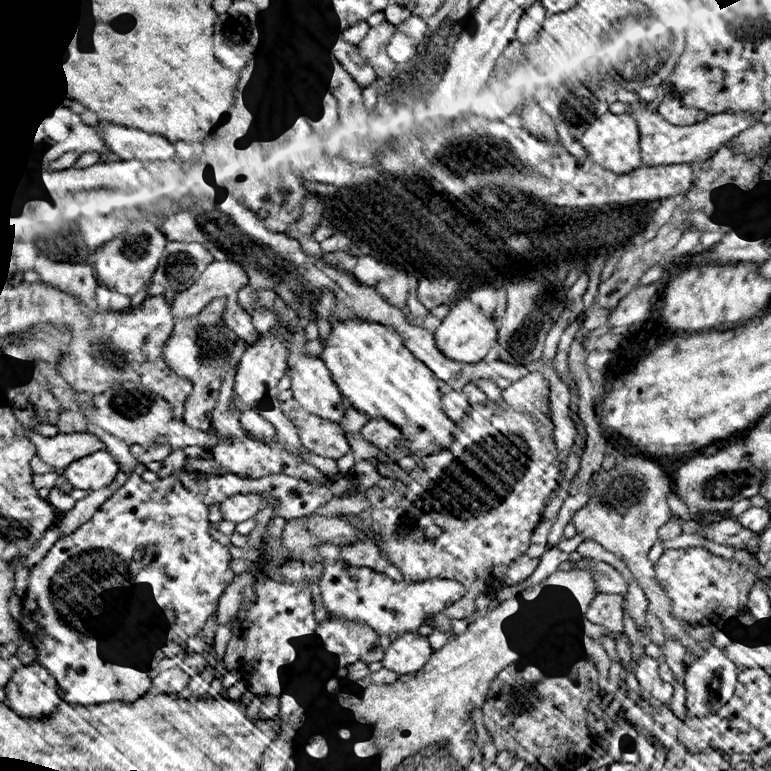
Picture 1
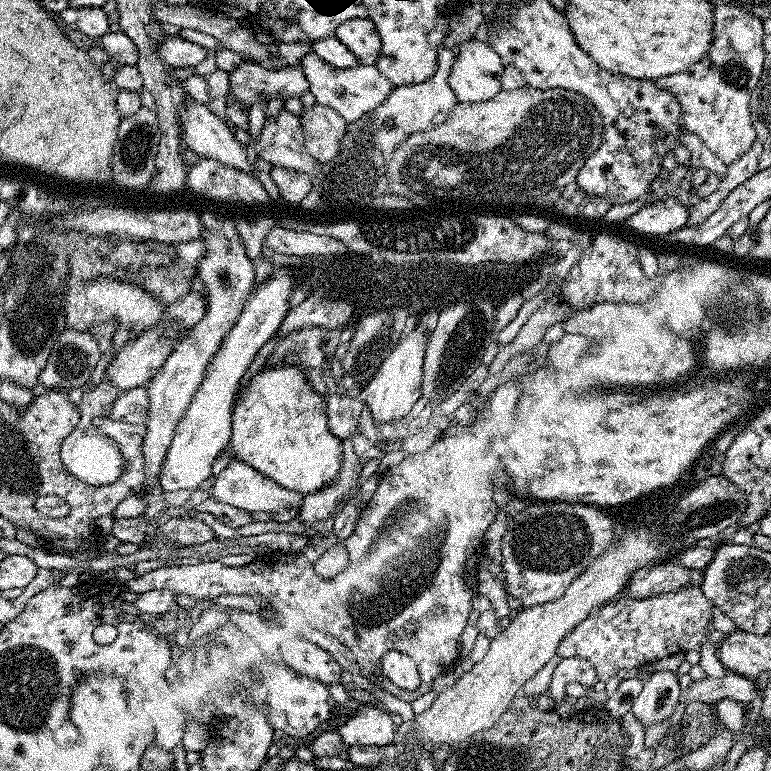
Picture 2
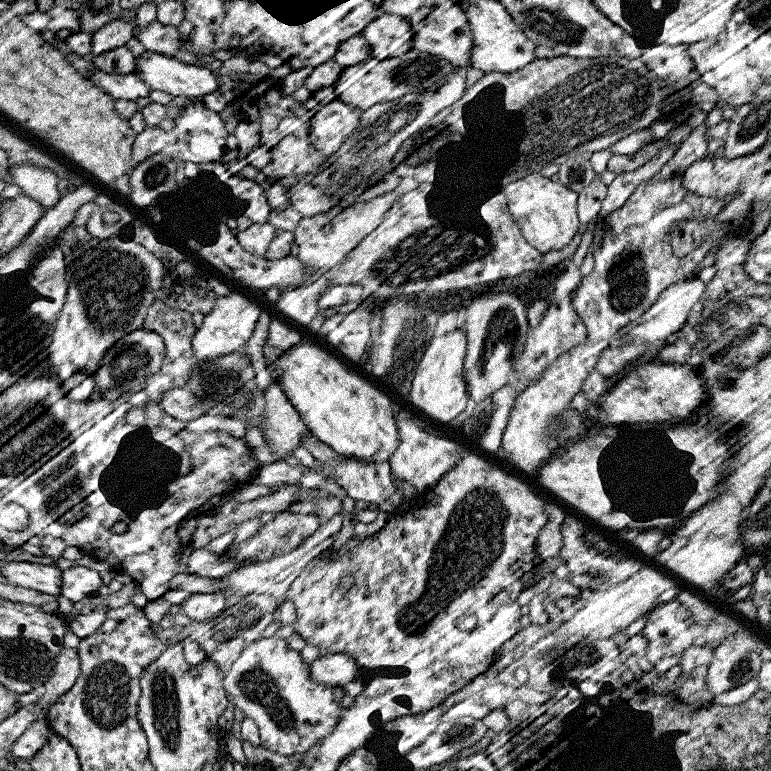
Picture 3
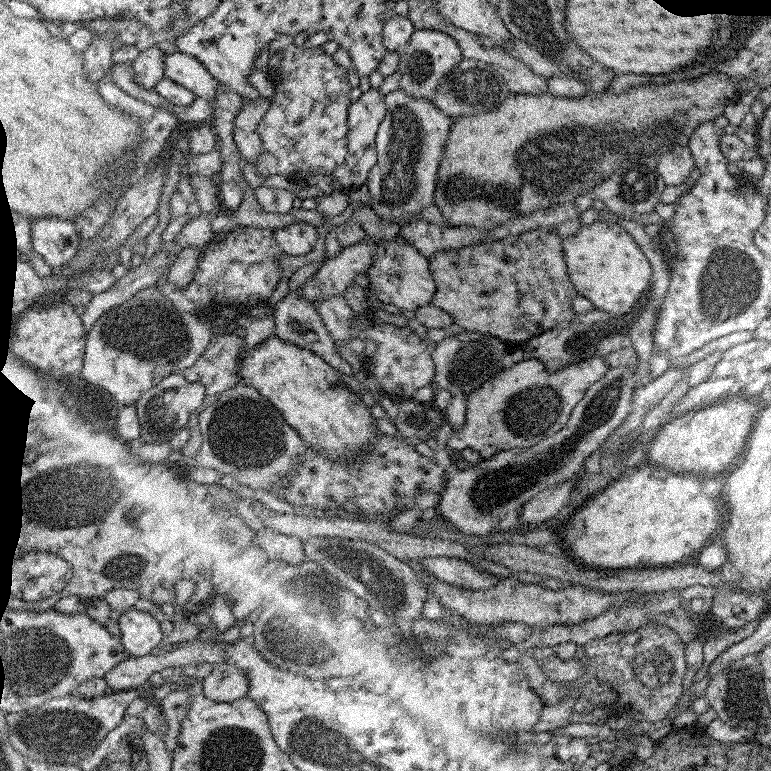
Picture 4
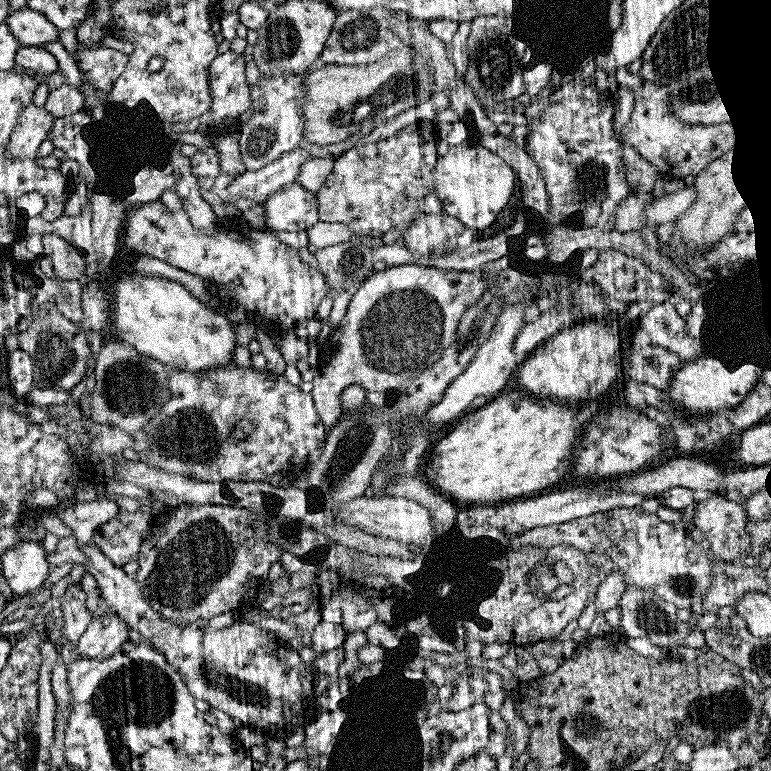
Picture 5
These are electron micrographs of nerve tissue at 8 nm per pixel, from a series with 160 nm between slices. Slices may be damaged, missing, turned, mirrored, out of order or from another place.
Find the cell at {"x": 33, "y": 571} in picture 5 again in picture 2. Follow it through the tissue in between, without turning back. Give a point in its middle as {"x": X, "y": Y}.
{"x": 15, "y": 573}

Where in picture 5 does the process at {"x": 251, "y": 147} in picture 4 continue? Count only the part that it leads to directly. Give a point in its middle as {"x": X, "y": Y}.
{"x": 103, "y": 67}

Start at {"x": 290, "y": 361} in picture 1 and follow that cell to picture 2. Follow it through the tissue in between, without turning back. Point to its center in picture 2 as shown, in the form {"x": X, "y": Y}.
{"x": 239, "y": 487}

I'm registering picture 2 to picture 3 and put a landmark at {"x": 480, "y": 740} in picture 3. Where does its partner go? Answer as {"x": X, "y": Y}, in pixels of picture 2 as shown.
{"x": 434, "y": 753}

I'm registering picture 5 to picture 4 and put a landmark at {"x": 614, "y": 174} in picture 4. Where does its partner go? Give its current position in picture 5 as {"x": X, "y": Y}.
{"x": 472, "y": 86}

